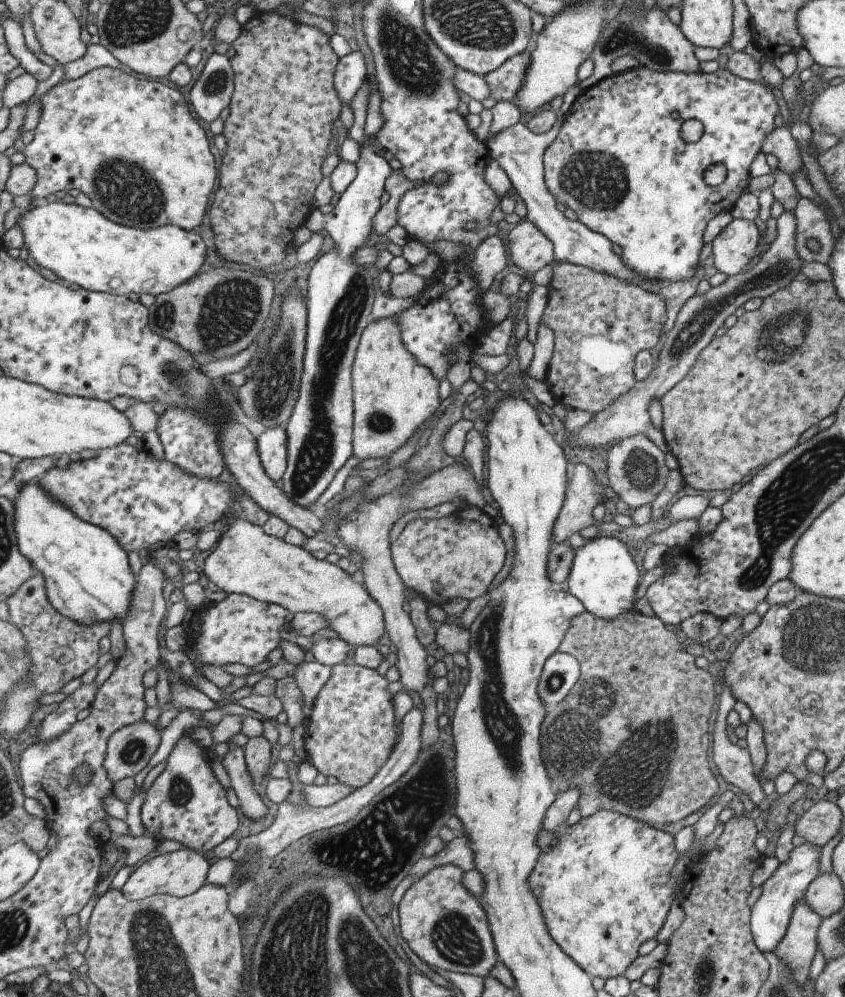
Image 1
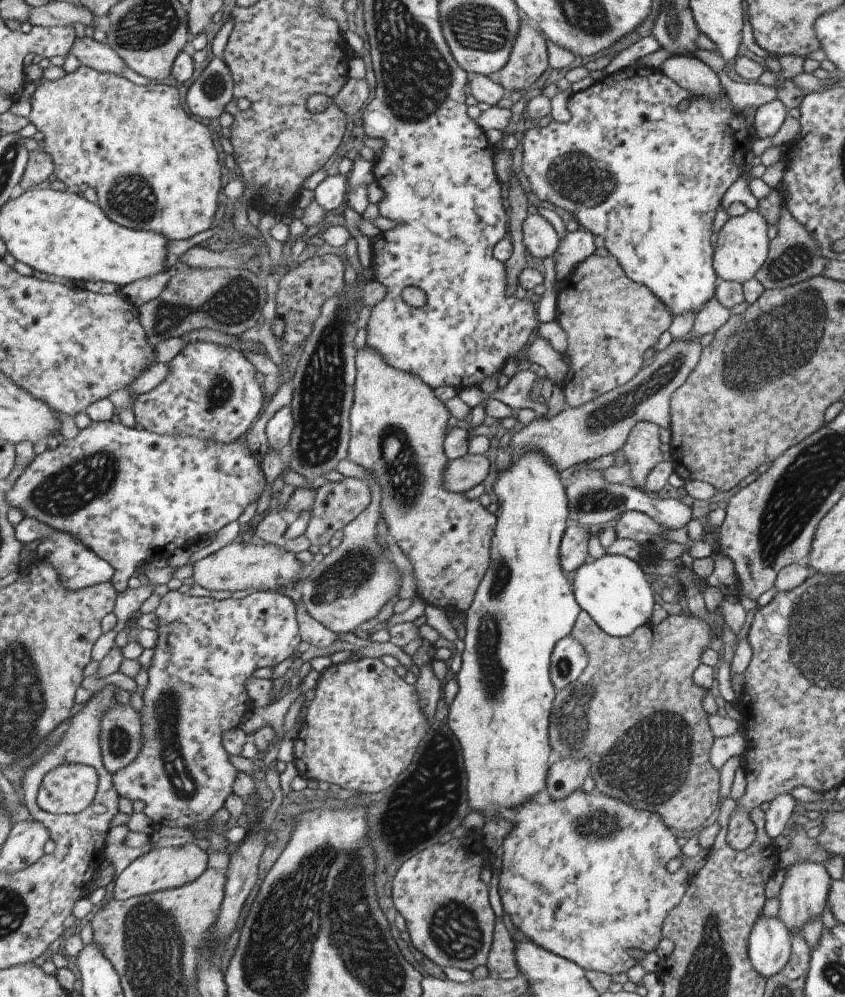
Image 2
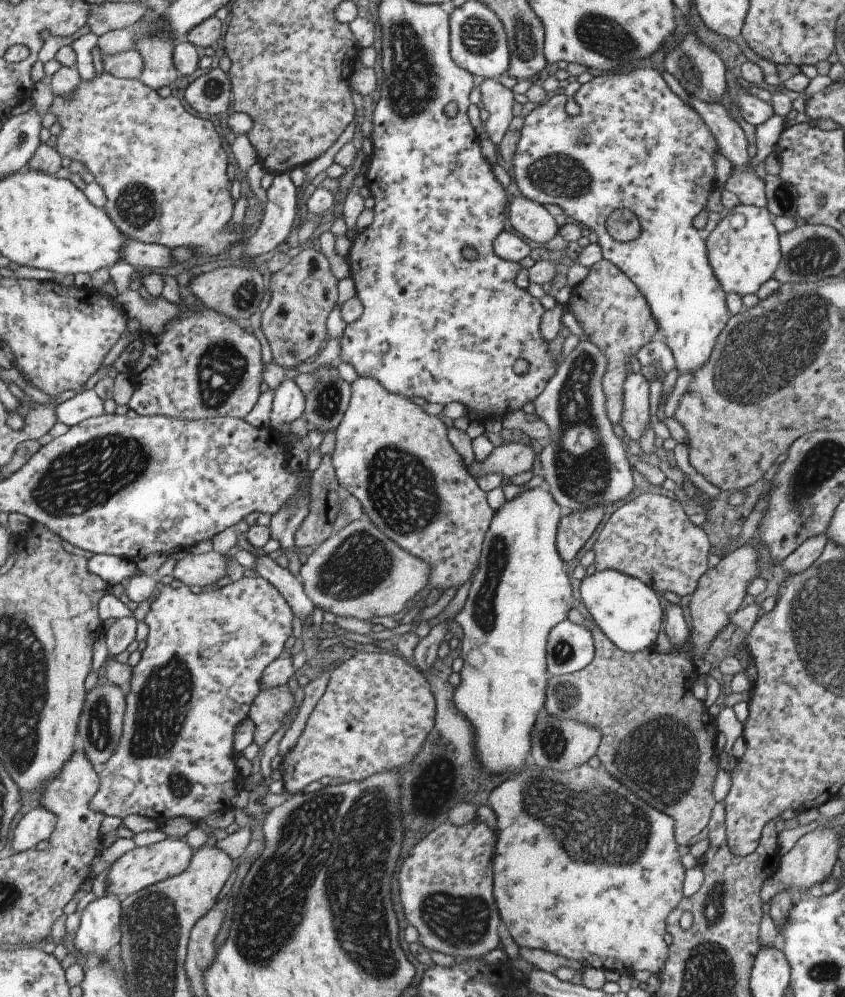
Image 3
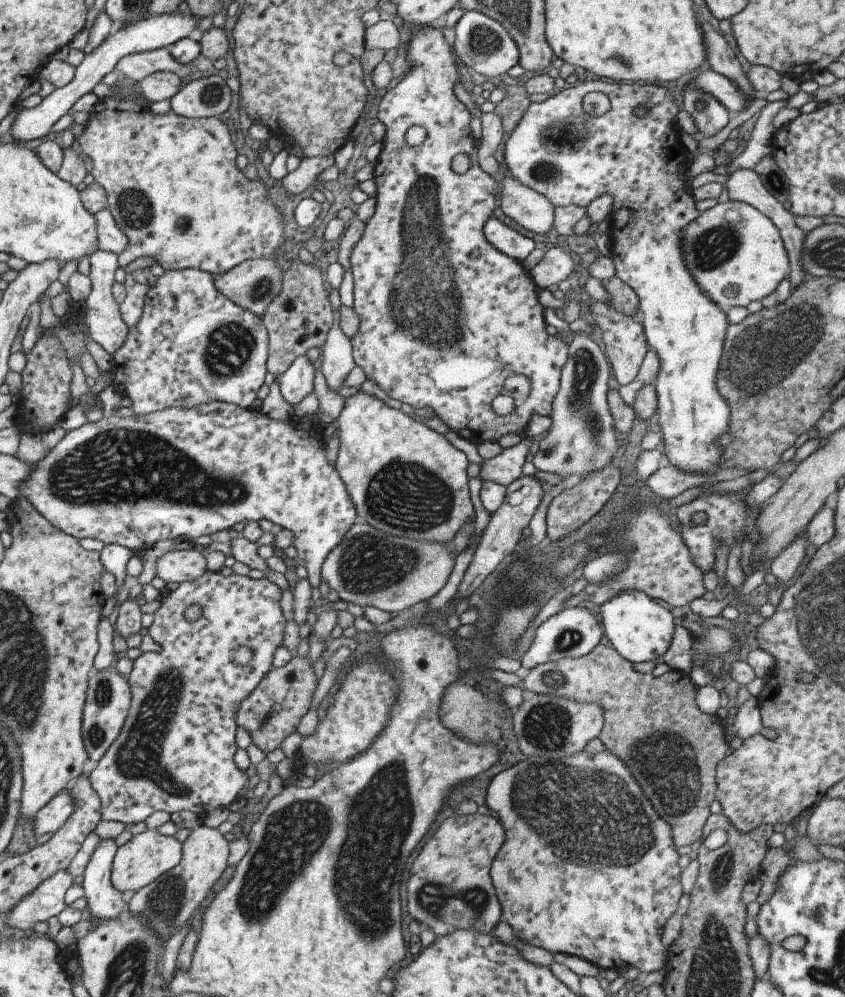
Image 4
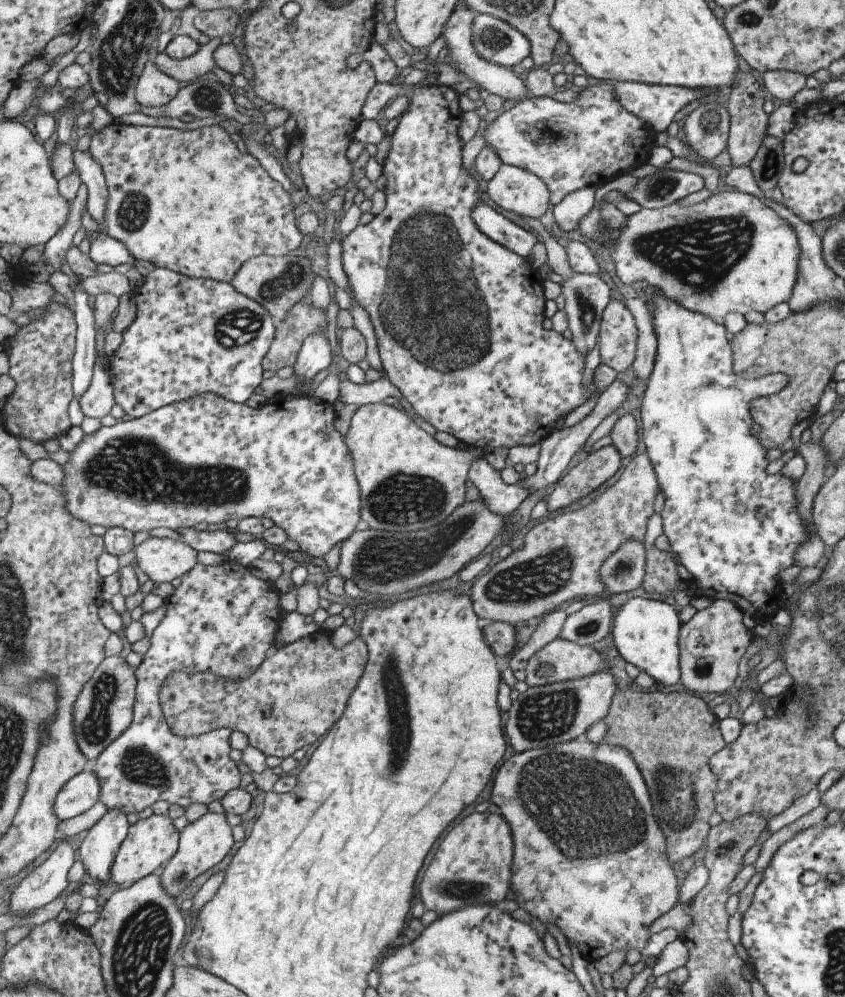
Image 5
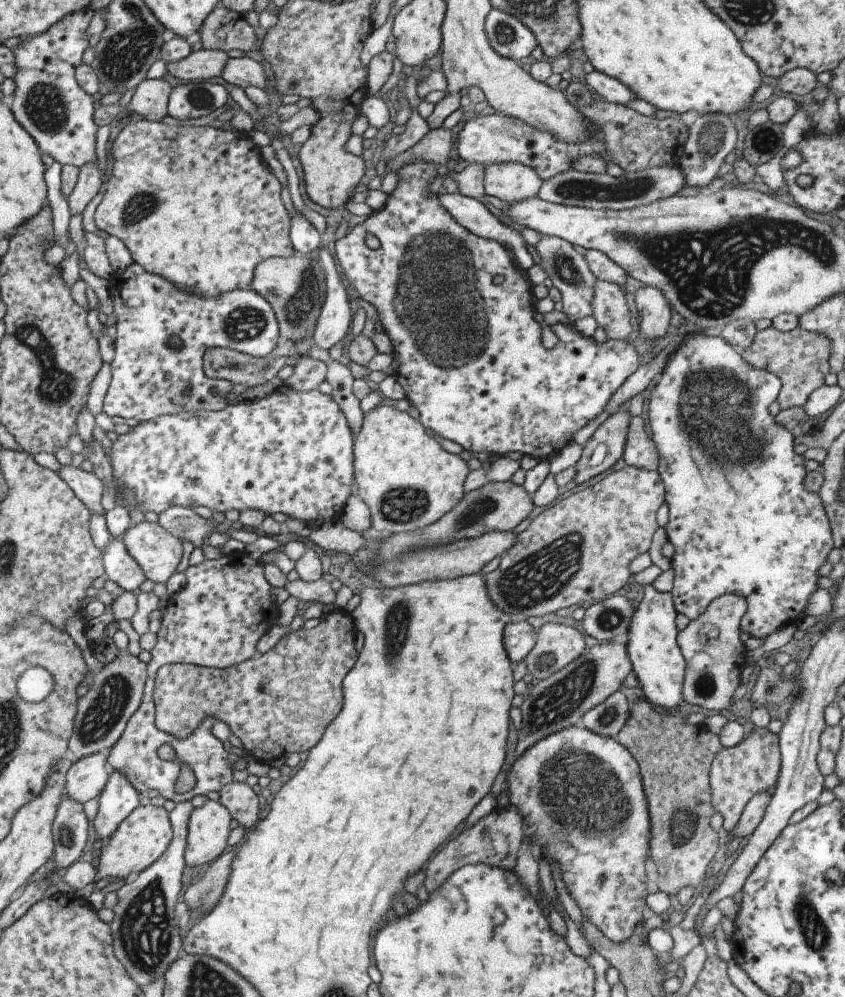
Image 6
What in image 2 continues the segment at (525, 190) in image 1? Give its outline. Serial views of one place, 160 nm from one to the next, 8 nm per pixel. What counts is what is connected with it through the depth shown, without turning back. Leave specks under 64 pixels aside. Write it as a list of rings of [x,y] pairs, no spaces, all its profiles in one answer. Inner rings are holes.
[[[585,230],[565,232],[558,240],[556,252],[552,255],[555,262],[555,280],[561,281],[579,262],[593,255],[595,246],[593,235]]]

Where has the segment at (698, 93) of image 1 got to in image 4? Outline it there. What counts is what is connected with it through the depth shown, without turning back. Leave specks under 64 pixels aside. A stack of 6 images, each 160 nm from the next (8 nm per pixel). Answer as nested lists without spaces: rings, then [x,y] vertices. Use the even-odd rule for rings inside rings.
[[[593,80],[589,83],[577,84],[577,86],[571,86],[567,90],[561,90],[554,96],[543,100],[543,102],[529,102],[526,110],[523,110],[523,116],[519,118],[519,122],[511,132],[505,144],[503,144],[503,158],[504,162],[510,170],[510,174],[513,178],[517,178],[517,182],[523,182],[523,186],[529,186],[533,188],[535,192],[543,194],[551,205],[555,207],[568,206],[569,204],[575,204],[576,206],[585,206],[595,200],[597,196],[601,194],[611,194],[613,196],[613,204],[611,204],[611,230],[608,232],[613,238],[613,243],[610,246],[610,259],[615,267],[615,276],[627,284],[627,287],[633,290],[635,296],[638,299],[638,309],[643,318],[641,318],[641,327],[643,330],[643,336],[646,342],[646,348],[651,348],[657,358],[659,358],[659,374],[655,378],[654,392],[655,392],[655,415],[652,421],[656,424],[655,429],[661,433],[660,451],[663,456],[663,463],[669,464],[669,466],[675,466],[677,470],[683,470],[683,472],[699,472],[699,474],[706,474],[715,472],[717,469],[721,469],[721,454],[723,454],[723,448],[725,446],[716,445],[715,440],[727,433],[727,424],[729,424],[731,416],[731,406],[727,404],[727,400],[719,394],[717,390],[717,375],[719,372],[719,366],[721,364],[721,354],[723,354],[722,346],[725,337],[725,332],[728,326],[726,322],[726,314],[719,310],[719,306],[711,304],[711,300],[699,290],[699,286],[695,286],[695,280],[691,278],[691,274],[687,272],[685,268],[685,262],[683,262],[683,256],[679,254],[681,252],[681,244],[679,244],[679,230],[683,230],[683,226],[687,226],[687,222],[693,222],[695,216],[699,216],[697,208],[695,208],[694,200],[689,196],[690,187],[685,184],[685,180],[688,177],[686,175],[687,166],[687,154],[688,152],[679,143],[679,134],[676,126],[676,115],[678,113],[677,106],[673,101],[672,92],[669,92],[667,88],[659,86],[659,84],[638,84],[637,82],[631,83],[618,83],[617,82],[603,82],[603,80]],[[589,92],[601,92],[609,99],[609,110],[601,116],[589,116],[583,112],[581,103],[583,97]],[[635,106],[647,106],[647,114],[636,115],[634,113]]]

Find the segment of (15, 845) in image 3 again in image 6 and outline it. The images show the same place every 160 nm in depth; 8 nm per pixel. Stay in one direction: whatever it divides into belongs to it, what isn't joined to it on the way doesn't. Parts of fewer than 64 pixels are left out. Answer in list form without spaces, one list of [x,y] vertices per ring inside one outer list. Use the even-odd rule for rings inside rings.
[[[100,752],[74,760],[65,774],[64,794],[69,800],[85,805],[87,800],[96,798],[111,774],[111,766]]]

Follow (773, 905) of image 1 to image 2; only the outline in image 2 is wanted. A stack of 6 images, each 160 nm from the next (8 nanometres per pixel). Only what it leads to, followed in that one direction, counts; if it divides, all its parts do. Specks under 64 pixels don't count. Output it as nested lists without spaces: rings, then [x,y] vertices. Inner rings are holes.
[[[759,916],[748,936],[747,956],[753,970],[763,980],[771,978],[787,964],[790,938],[786,927],[777,918]]]

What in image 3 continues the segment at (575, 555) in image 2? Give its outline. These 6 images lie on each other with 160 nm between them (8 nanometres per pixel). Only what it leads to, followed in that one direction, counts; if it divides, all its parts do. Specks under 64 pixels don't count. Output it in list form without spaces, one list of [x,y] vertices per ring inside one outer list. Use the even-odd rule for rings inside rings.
[[[588,507],[561,516],[556,528],[555,546],[562,561],[569,562],[575,558],[579,548],[593,534],[597,524],[603,518],[603,507]]]

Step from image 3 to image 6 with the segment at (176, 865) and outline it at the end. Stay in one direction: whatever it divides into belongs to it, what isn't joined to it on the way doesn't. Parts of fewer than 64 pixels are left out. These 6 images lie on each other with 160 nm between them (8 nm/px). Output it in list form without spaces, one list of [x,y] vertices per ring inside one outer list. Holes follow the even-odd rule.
[[[151,804],[138,805],[119,822],[119,826],[115,828],[113,834],[103,844],[96,847],[95,850],[99,853],[97,876],[99,878],[113,876],[113,878],[124,879],[131,872],[141,872],[163,854],[163,850],[171,841],[171,836],[168,812],[163,807]]]

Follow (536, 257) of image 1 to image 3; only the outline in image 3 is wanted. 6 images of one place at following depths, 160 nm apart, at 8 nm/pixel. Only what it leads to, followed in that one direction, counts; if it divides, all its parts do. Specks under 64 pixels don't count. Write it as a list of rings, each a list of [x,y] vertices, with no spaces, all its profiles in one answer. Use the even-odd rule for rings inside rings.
[[[516,197],[508,204],[509,210],[506,217],[509,219],[516,234],[521,234],[522,238],[545,244],[558,234],[560,221],[553,218],[544,205],[539,205],[526,199]]]

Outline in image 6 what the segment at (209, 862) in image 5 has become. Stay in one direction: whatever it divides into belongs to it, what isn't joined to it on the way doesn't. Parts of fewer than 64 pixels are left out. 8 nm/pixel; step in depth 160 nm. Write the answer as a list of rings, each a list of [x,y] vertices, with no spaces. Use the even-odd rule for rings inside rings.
[[[206,800],[189,814],[186,829],[185,854],[187,866],[205,866],[227,846],[231,818],[218,802]]]

